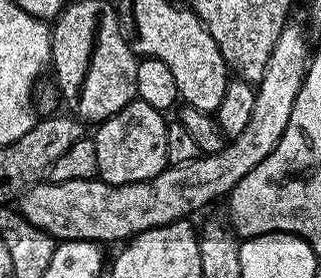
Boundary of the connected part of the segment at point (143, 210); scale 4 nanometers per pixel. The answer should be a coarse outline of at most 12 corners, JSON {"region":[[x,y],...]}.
{"region":[[287,23],[252,119],[150,181],[39,183],[20,212],[58,241],[122,241],[189,218],[280,143],[302,86]]}

